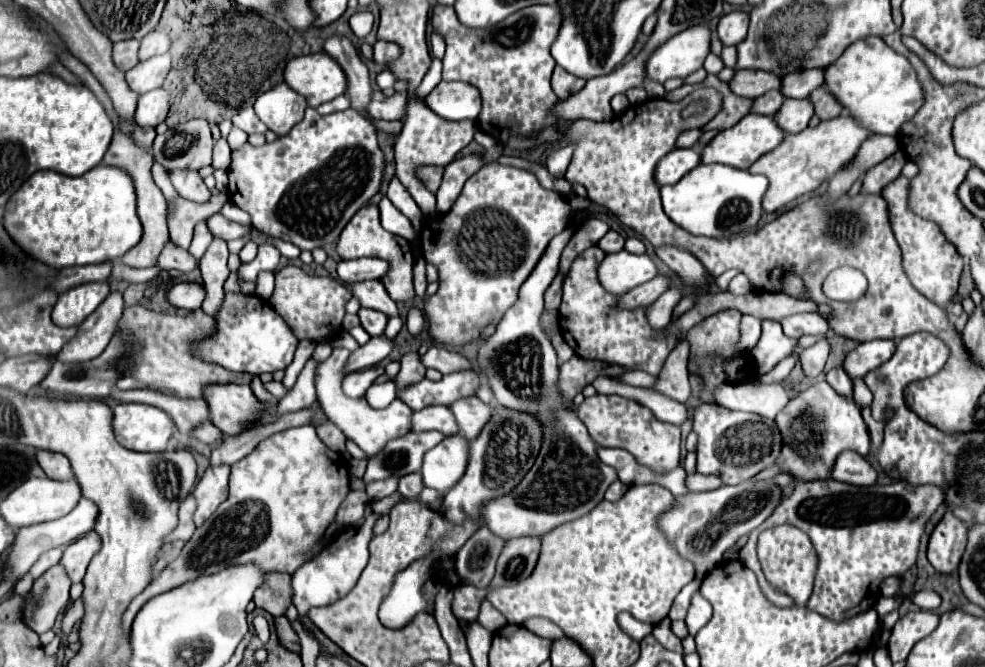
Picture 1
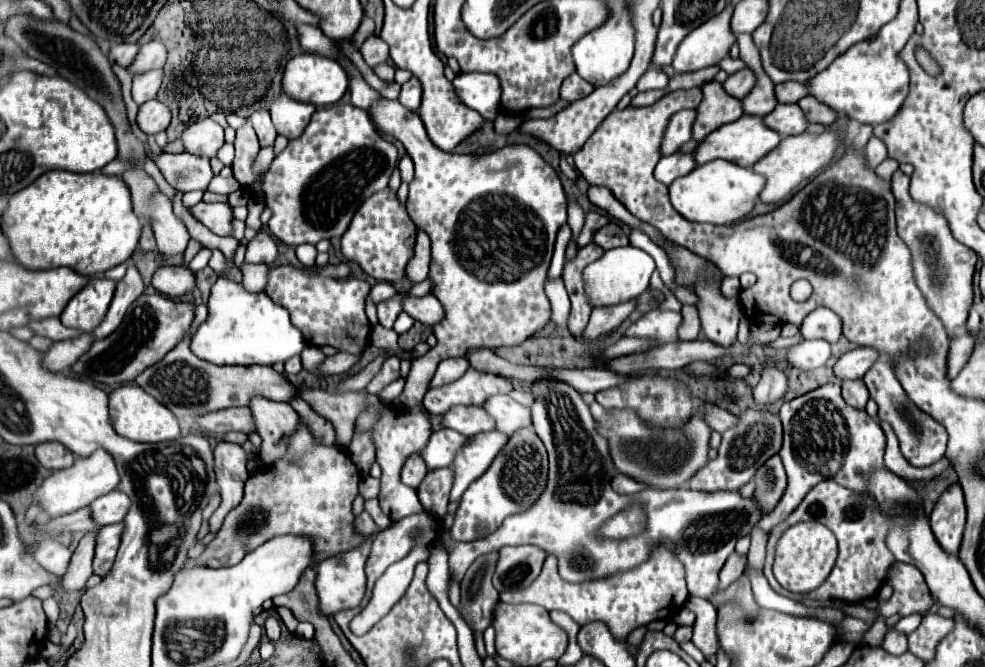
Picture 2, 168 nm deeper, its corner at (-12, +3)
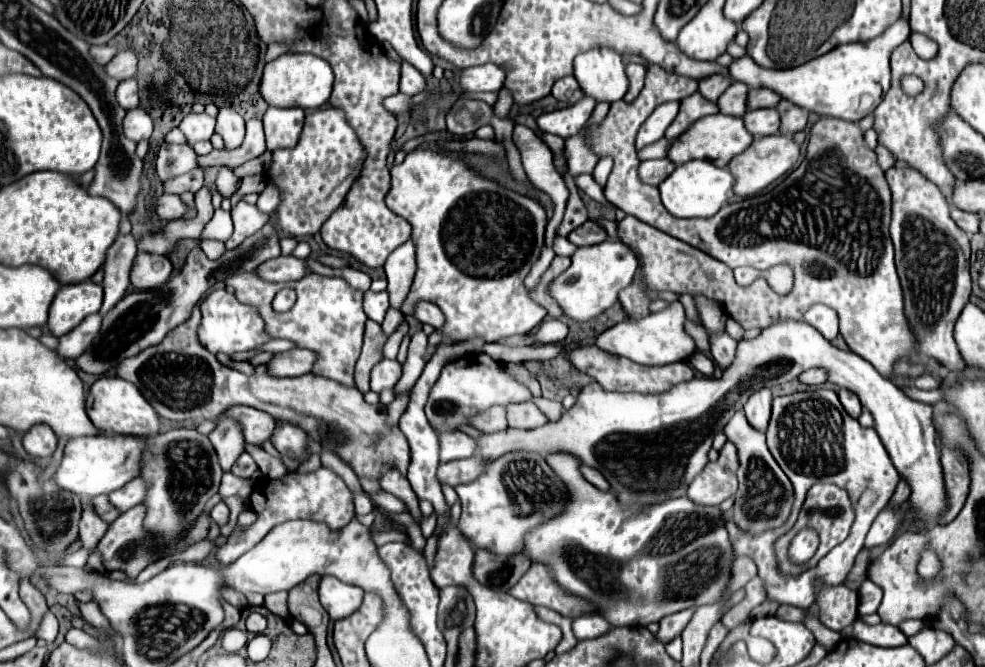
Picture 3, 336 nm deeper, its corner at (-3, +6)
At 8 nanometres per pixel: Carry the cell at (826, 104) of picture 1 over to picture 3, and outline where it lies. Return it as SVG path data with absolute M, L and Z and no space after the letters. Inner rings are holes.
M780 100L780 104L776 106L780 112L780 132L782 134L794 134L798 130L804 130L808 124L808 112L796 104L792 104L790 100Z

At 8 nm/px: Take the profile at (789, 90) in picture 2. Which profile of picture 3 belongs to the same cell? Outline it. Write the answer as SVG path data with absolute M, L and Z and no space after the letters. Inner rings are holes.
M756 88L756 90L750 90L750 96L748 96L748 108L756 110L756 108L770 108L770 106L776 106L780 100L780 94L776 94L774 90L770 88Z

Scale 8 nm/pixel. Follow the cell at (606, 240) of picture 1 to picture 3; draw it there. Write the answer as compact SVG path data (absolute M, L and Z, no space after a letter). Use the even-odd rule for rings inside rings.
M588 220L580 228L570 232L568 240L574 242L576 246L594 246L594 244L600 244L600 242L608 240L608 234L606 234L606 230L598 222Z

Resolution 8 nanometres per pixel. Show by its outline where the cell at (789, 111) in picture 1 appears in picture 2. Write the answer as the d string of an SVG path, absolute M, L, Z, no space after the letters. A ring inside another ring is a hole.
M777 105L769 115L763 117L763 123L777 131L779 135L799 135L807 127L807 119L799 105Z

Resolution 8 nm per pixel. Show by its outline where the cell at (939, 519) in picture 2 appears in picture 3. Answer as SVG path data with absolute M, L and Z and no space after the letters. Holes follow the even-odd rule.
M942 448L942 470L944 470L944 486L946 486L946 496L948 496L948 508L938 516L936 524L944 526L952 522L958 512L962 510L966 496L968 496L968 462L960 452Z

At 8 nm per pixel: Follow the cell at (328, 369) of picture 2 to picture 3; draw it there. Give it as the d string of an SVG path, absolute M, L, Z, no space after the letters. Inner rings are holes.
M294 348L288 352L280 352L272 358L272 362L268 362L268 370L274 376L302 376L312 372L314 364L316 364L316 352L312 350L302 350L302 348Z

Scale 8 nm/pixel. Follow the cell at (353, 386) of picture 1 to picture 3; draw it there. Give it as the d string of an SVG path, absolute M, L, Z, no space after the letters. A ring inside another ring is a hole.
M382 358L370 374L370 390L380 392L384 388L394 388L396 382L402 376L402 366L398 364L398 360L386 360Z

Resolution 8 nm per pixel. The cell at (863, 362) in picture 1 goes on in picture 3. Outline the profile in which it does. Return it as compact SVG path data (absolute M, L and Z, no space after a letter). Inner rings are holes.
M814 368L814 370L806 370L798 376L800 382L804 384L810 384L810 386L818 386L818 384L824 384L826 382L826 370L822 368Z

